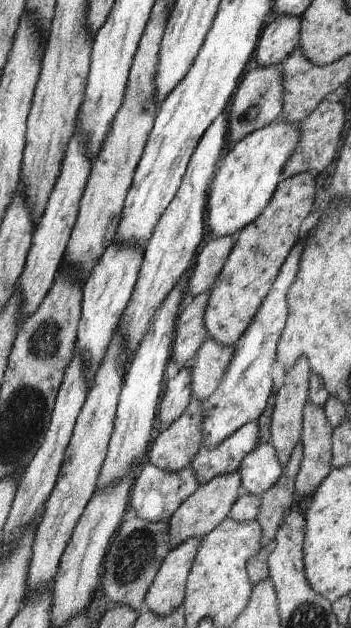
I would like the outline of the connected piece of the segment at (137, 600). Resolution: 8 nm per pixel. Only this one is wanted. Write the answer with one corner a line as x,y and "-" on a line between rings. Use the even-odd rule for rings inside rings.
140,517
123,521
109,544
102,564
101,590
104,597
113,604
130,605
134,611
144,610
143,602
164,559
172,550
168,523
164,521
148,522

